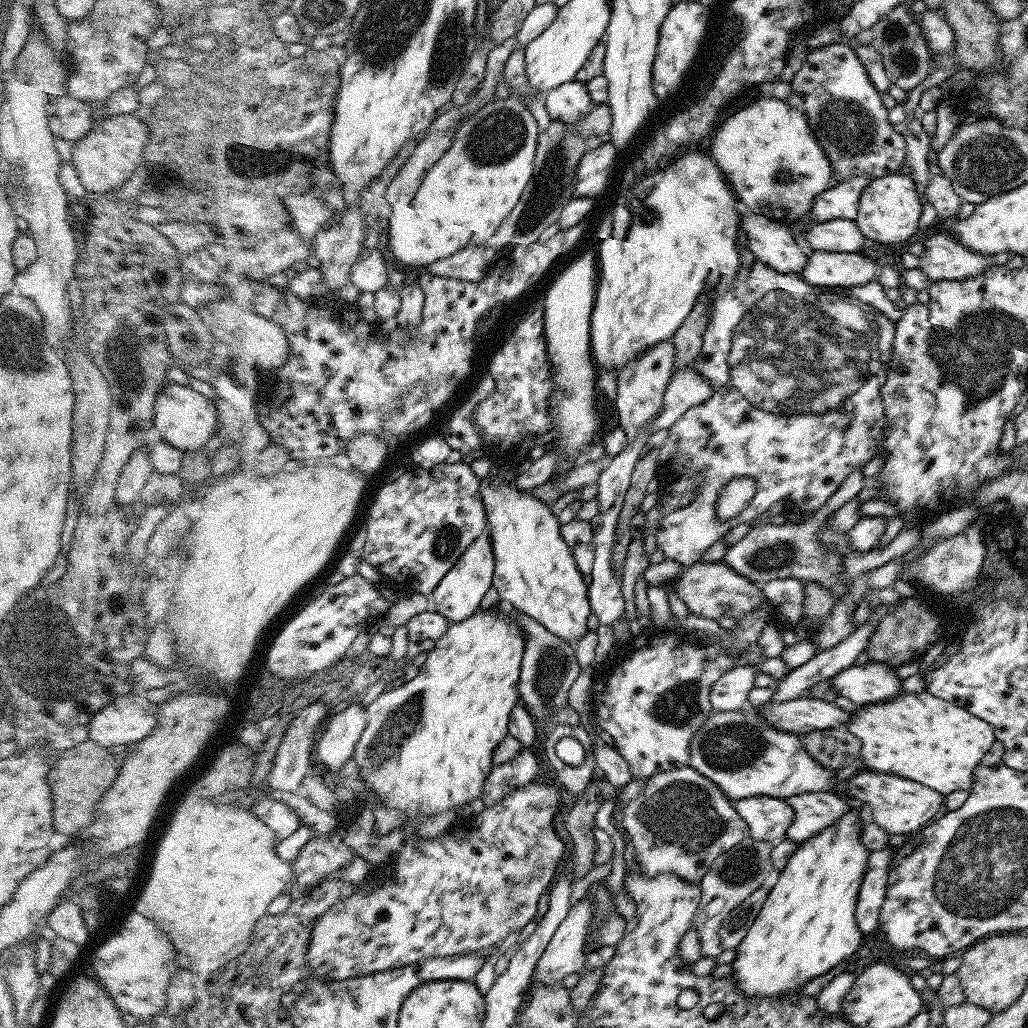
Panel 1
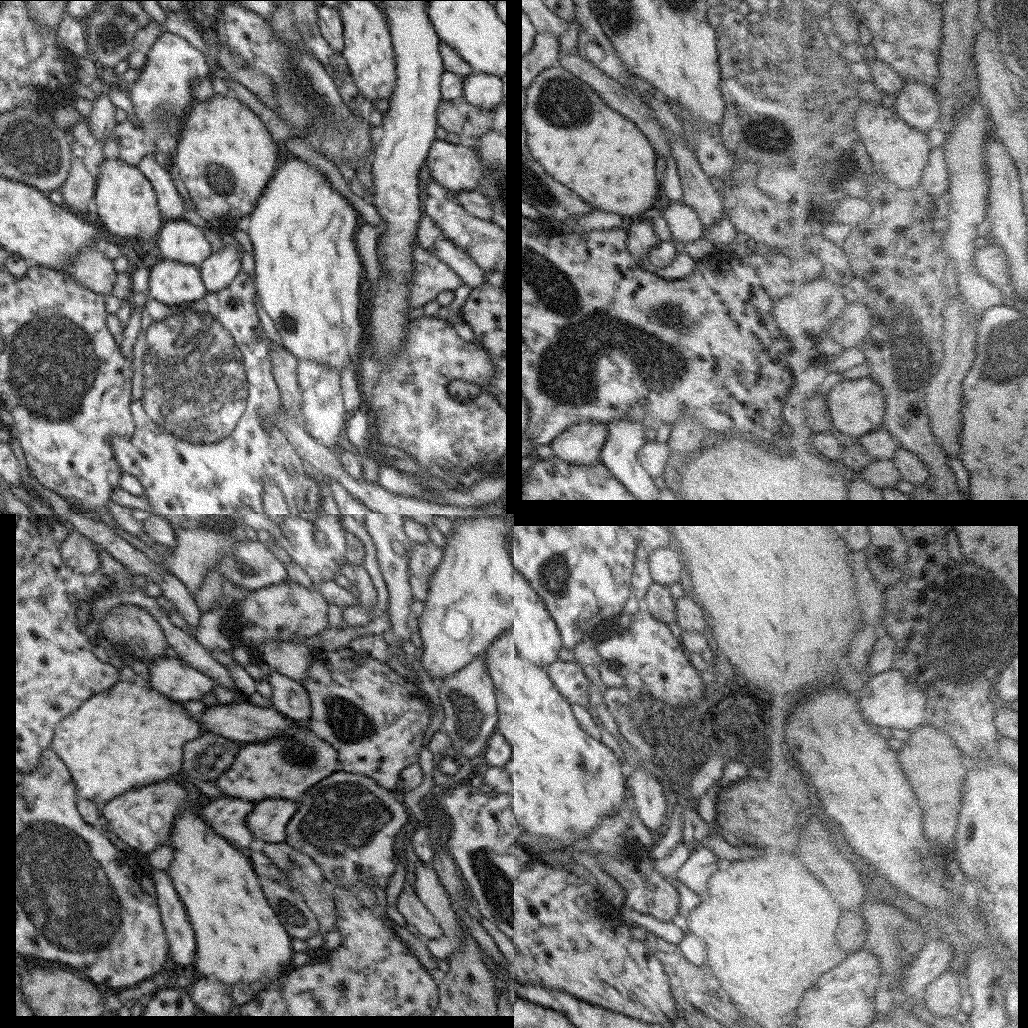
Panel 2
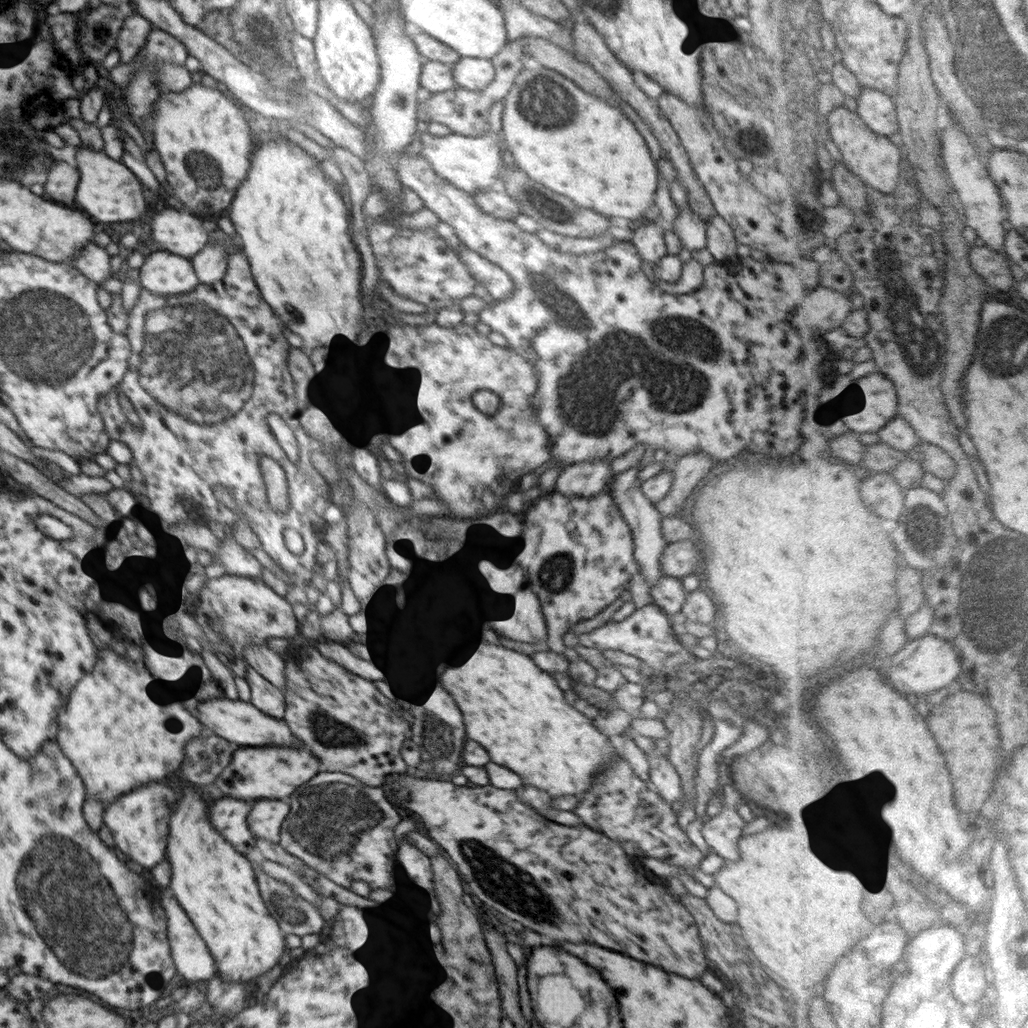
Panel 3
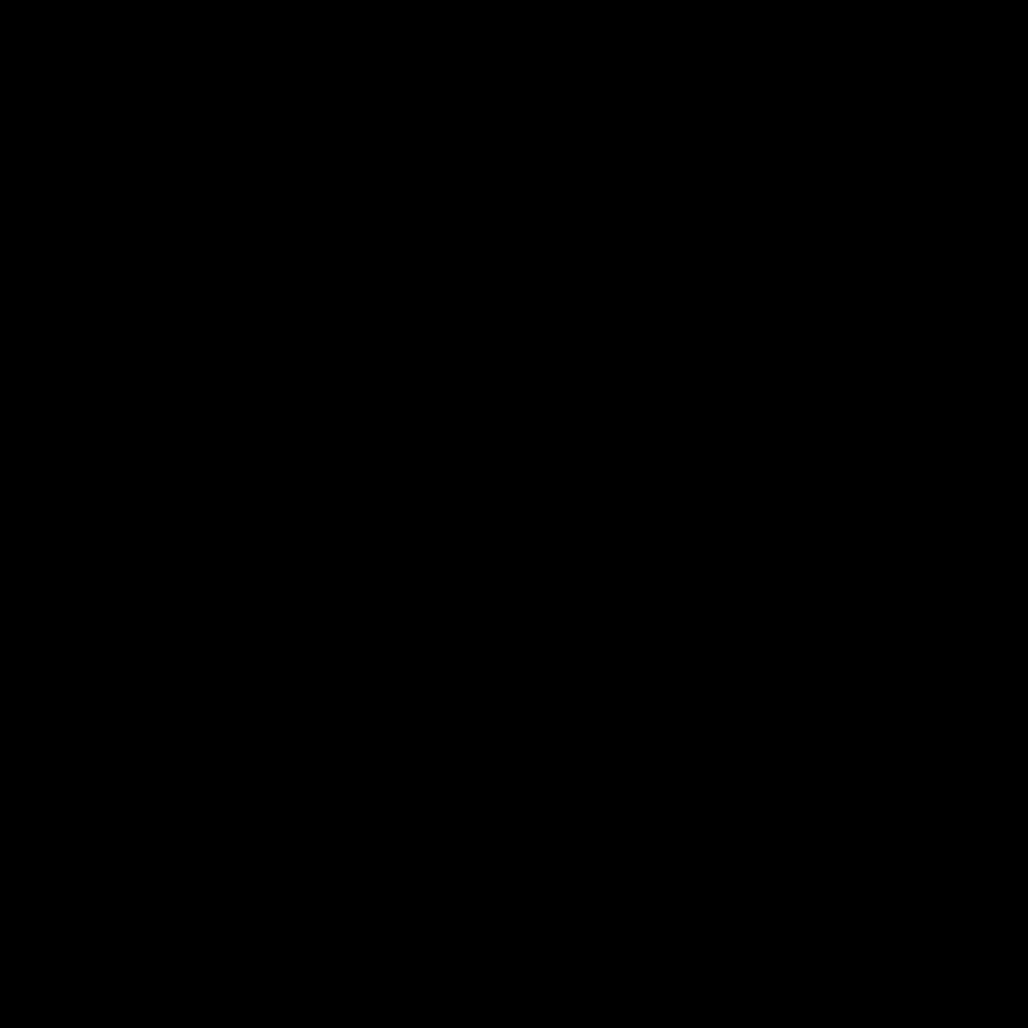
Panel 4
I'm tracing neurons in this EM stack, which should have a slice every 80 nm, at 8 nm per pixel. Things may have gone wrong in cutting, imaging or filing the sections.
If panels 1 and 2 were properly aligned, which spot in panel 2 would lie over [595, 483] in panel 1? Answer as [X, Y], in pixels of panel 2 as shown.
[375, 512]

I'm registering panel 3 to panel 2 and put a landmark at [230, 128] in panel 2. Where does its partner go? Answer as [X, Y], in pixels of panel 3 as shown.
[212, 124]

